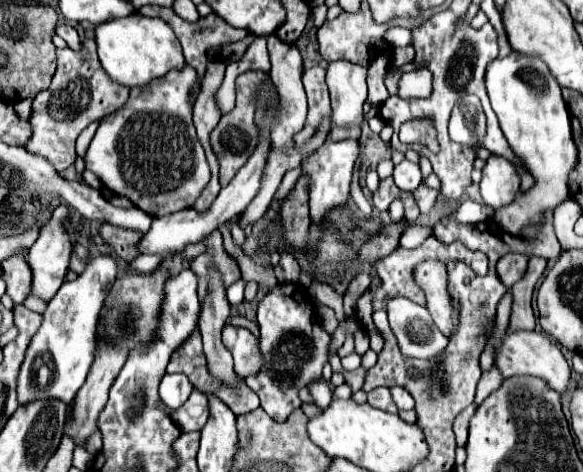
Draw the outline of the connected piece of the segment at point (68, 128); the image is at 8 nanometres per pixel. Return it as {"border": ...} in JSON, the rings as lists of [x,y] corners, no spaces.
{"border":[[[85,40],[83,52],[73,52],[71,48],[57,50],[57,72],[49,90],[41,92],[33,100],[31,122],[31,140],[27,140],[25,150],[41,156],[53,164],[53,168],[61,174],[69,166],[75,164],[75,140],[77,136],[97,118],[103,118],[115,110],[119,110],[129,96],[129,88],[115,84],[105,76],[105,70],[97,62],[95,42]]]}

